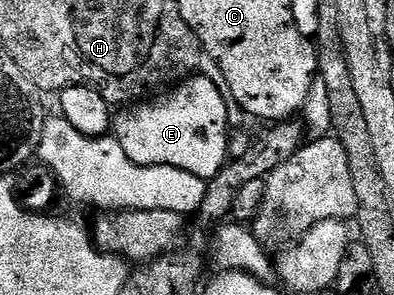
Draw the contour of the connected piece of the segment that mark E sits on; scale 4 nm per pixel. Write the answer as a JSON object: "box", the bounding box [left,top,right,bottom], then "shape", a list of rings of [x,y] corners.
{"box":[113,73,229,181],"shape":[[[195,73],[166,93],[120,110],[123,112],[120,115],[118,112],[113,119],[113,137],[125,149],[125,157],[139,167],[176,167],[209,181],[229,162],[228,106],[225,92],[217,89],[213,81]]]}

